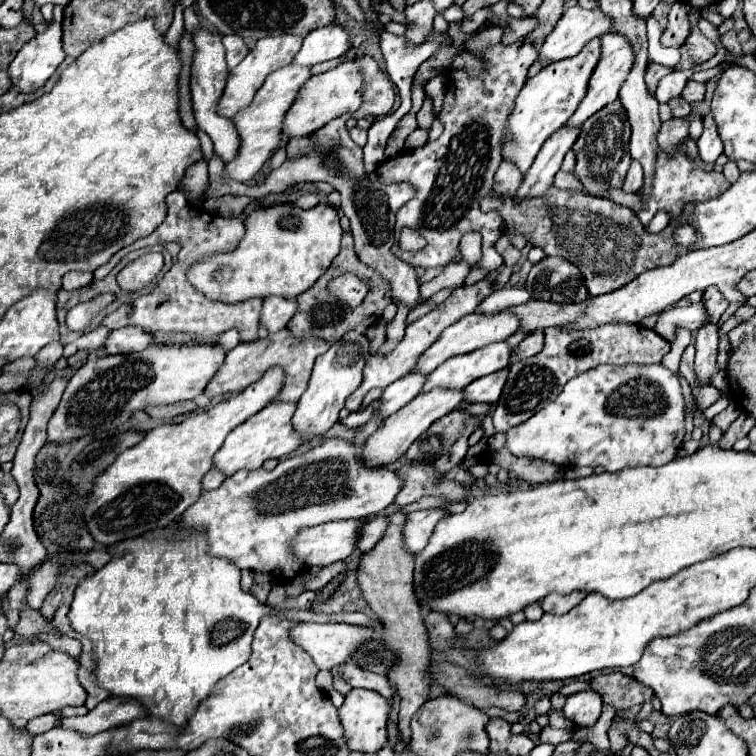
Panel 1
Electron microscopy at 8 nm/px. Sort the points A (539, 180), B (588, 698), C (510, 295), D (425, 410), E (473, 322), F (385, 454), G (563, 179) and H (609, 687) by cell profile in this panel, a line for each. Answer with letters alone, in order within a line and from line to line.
A
B
C
D F
E
G
H

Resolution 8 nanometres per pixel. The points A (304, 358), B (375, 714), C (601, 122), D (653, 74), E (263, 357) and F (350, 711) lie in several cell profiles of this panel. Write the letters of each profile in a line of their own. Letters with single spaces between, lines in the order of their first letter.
A E
B F
C
D

